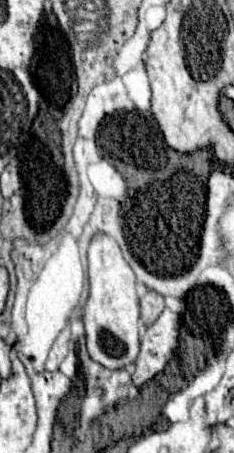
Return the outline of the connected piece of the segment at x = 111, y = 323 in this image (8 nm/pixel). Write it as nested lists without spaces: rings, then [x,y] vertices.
[[[95,233],[89,249],[89,297],[85,301],[83,325],[89,357],[107,369],[123,369],[135,363],[139,355],[139,297],[135,291],[135,273],[123,259],[119,245],[105,233]]]

